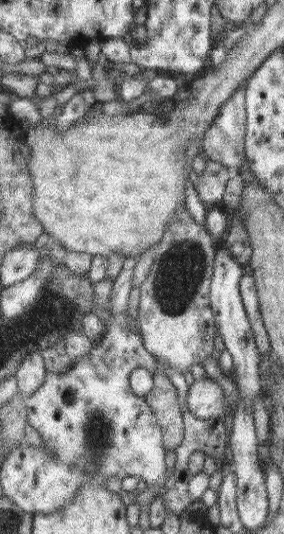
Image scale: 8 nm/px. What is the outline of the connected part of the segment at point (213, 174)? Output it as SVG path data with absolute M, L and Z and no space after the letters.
M207 160L207 168L199 178L198 191L200 198L212 207L218 202L225 201L230 182L238 176L238 170L224 162Z

